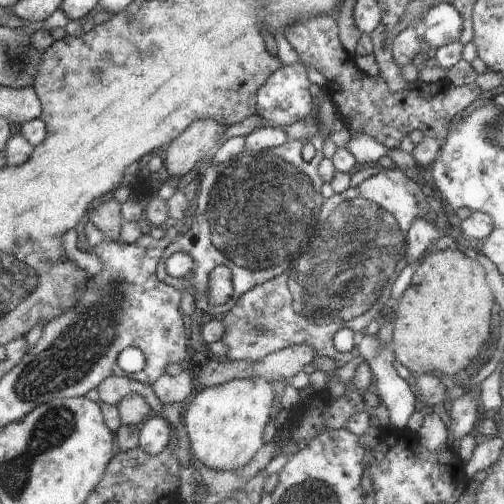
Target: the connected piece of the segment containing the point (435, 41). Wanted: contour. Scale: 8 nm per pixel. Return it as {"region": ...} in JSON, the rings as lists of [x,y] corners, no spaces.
{"region":[[[436,4],[425,14],[420,32],[431,51],[456,42],[462,32],[463,20],[453,4]]]}

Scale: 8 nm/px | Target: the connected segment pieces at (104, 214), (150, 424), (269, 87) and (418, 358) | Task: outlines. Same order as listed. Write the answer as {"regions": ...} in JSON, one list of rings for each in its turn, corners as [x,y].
{"regions":[[[[115,198],[108,202],[102,202],[87,218],[106,239],[114,242],[121,240],[120,230],[126,221],[122,216],[121,204]]],[[[160,413],[148,417],[139,429],[139,446],[150,456],[160,454],[172,439],[172,424],[164,420]]],[[[304,63],[284,65],[279,68],[264,82],[262,88],[258,90],[256,110],[257,114],[264,120],[276,124],[276,126],[286,126],[302,119],[315,117],[317,104],[310,95],[311,82],[306,74],[307,66]]],[[[454,248],[454,250],[441,249],[438,250],[438,252],[427,253],[416,266],[412,282],[410,282],[410,286],[406,288],[404,294],[400,297],[398,310],[394,313],[394,319],[392,320],[394,336],[392,338],[392,349],[395,360],[398,360],[402,366],[406,366],[406,368],[410,372],[414,372],[414,374],[422,375],[433,372],[443,372],[448,376],[448,379],[450,379],[454,374],[462,374],[462,371],[466,371],[466,368],[470,366],[470,362],[474,360],[475,356],[480,354],[480,351],[484,348],[484,344],[487,343],[486,341],[489,338],[488,334],[491,319],[490,312],[494,304],[496,304],[496,300],[494,298],[494,294],[492,294],[490,286],[488,285],[488,281],[486,280],[486,271],[478,260],[469,258],[465,255],[462,248]]]]}

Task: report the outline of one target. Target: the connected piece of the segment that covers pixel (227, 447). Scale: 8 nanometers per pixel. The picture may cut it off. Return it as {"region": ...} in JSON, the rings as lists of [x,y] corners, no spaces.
{"region":[[[264,378],[236,379],[195,391],[183,409],[183,423],[180,423],[181,432],[190,439],[193,456],[206,468],[228,472],[257,461],[254,454],[266,444],[263,434],[274,396],[271,384]]]}

